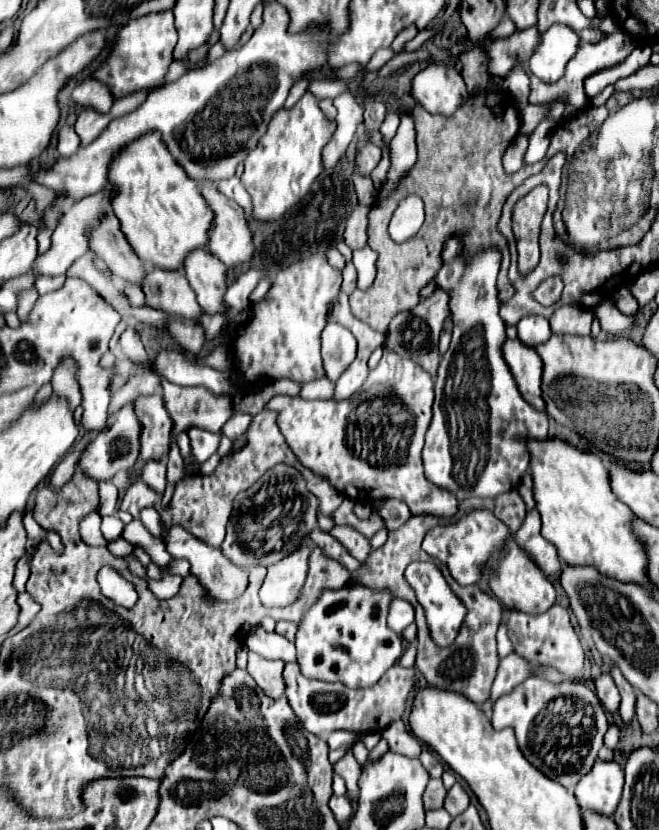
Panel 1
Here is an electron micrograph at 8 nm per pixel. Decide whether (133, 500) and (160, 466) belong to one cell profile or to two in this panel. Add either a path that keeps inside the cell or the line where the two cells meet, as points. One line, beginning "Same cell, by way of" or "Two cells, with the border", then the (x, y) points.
Two cells, with the border (140, 477), (143, 480), (145, 480), (145, 482), (151, 488), (154, 488), (157, 492), (161, 492), (161, 494), (163, 494)

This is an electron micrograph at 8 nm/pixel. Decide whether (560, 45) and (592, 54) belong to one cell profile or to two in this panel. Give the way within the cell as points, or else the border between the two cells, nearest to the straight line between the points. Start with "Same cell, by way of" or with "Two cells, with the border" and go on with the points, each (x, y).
Two cells, with the border (530, 75), (538, 77), (541, 82), (547, 84), (557, 83), (564, 76), (566, 67), (571, 58), (578, 52), (581, 42)

